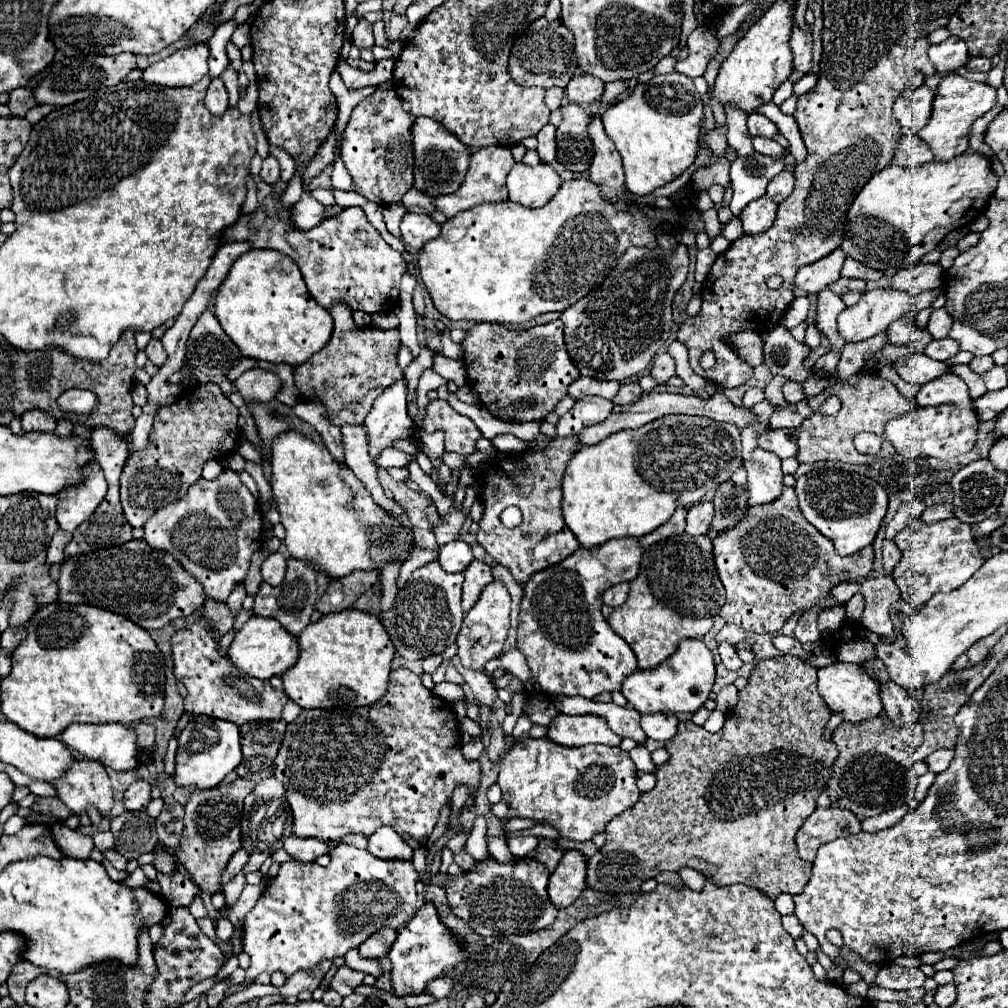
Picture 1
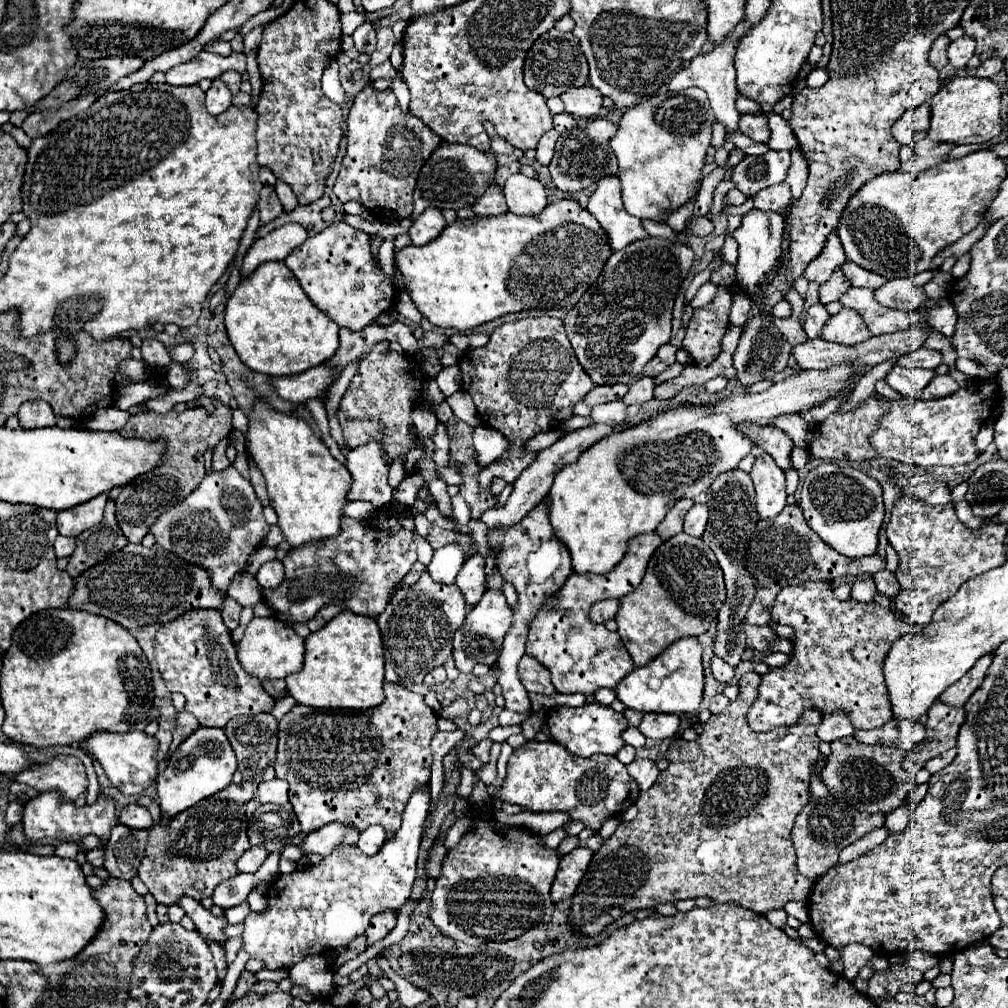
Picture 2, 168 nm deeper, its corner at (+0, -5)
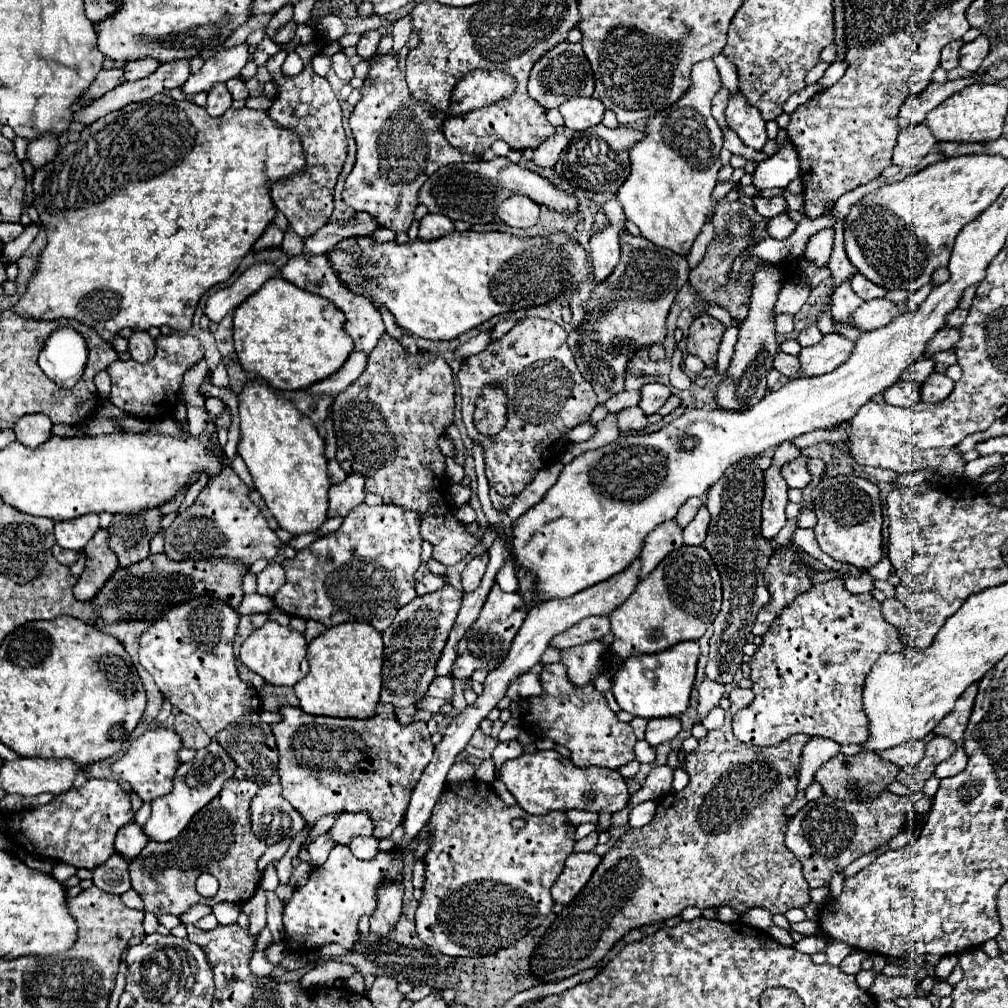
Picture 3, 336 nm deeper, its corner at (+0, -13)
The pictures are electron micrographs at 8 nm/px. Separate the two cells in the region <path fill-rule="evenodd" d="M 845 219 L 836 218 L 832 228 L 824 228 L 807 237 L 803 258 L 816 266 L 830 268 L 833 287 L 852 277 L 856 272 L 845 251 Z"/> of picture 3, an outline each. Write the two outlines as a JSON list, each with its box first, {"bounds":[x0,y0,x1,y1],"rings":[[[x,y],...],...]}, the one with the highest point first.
[{"bounds":[828,218,856,287],"rings":[[[836,218],[832,228],[835,232],[835,237],[828,268],[830,268],[829,270],[832,273],[831,278],[833,278],[833,287],[835,287],[847,278],[852,277],[856,271],[845,251],[845,219]]]},{"bounds":[803,228,834,267],"rings":[[[824,228],[824,230],[807,237],[803,258],[810,260],[816,266],[828,267],[830,256],[832,255],[834,237],[833,228]]]}]

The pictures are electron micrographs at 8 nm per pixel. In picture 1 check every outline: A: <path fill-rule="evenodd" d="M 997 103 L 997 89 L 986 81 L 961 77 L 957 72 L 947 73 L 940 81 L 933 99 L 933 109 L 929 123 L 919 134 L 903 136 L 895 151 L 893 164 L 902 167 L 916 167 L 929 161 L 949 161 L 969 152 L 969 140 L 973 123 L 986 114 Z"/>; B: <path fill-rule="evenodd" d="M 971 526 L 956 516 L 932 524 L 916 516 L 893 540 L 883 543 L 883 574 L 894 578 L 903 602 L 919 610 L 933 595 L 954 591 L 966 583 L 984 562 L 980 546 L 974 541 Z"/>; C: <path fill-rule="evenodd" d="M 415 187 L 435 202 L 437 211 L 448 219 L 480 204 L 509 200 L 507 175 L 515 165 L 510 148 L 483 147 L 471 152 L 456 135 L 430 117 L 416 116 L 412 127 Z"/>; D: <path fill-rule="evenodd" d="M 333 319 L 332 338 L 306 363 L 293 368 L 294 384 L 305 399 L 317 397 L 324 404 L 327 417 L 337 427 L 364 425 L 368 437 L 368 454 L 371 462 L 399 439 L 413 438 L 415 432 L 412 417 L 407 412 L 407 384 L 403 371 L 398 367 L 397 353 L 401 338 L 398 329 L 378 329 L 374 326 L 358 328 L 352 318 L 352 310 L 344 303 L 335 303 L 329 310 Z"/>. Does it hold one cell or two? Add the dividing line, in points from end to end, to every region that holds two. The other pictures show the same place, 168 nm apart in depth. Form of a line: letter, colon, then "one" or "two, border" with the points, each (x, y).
A: two, border (919, 134), (927, 146), (934, 158)
B: two, border (893, 540), (899, 551), (899, 559), (891, 574)
C: two, border (472, 152), (469, 158), (468, 169), (458, 188), (451, 194), (438, 194), (433, 198)
D: two, border (402, 377), (399, 381), (390, 384), (373, 401), (365, 415), (363, 424)

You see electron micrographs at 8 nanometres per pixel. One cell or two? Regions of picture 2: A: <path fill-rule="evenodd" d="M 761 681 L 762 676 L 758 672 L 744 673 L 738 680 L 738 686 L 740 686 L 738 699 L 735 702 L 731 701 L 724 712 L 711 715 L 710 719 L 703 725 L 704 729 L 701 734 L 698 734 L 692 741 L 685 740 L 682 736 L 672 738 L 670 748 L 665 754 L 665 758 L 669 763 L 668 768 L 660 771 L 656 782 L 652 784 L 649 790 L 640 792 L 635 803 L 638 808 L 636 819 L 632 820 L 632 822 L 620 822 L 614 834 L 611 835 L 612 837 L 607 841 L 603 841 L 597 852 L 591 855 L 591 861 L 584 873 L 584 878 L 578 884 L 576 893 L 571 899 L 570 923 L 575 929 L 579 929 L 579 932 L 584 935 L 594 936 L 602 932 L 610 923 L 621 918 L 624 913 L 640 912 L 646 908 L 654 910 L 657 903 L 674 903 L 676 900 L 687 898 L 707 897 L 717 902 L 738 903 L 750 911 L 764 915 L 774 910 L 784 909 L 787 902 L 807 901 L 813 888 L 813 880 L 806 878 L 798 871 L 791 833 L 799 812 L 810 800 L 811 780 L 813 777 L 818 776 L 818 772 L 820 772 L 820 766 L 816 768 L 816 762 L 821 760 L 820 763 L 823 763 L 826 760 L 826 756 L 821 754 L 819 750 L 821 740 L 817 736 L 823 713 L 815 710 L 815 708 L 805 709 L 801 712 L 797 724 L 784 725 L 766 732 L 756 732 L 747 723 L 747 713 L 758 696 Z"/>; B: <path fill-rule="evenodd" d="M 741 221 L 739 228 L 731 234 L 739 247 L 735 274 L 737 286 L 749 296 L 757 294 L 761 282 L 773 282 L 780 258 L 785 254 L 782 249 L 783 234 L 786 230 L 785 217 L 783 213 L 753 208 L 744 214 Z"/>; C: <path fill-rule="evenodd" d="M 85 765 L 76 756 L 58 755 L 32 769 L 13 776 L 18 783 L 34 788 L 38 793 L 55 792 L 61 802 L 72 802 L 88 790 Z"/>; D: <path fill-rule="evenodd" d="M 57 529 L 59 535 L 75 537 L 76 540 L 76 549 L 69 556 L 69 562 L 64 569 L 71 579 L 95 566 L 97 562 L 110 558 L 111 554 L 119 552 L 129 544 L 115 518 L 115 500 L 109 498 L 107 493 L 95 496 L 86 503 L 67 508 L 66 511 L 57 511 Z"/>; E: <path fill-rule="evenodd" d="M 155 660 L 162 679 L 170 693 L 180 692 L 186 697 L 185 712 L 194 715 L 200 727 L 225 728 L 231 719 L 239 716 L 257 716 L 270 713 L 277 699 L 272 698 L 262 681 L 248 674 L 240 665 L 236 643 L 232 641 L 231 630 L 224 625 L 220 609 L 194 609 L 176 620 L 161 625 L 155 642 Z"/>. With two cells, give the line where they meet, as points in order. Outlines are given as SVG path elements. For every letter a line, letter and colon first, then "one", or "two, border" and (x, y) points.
A: one
B: one
C: one
D: two, border (109, 498), (106, 501), (103, 516), (96, 525), (80, 532), (75, 537)
E: one

